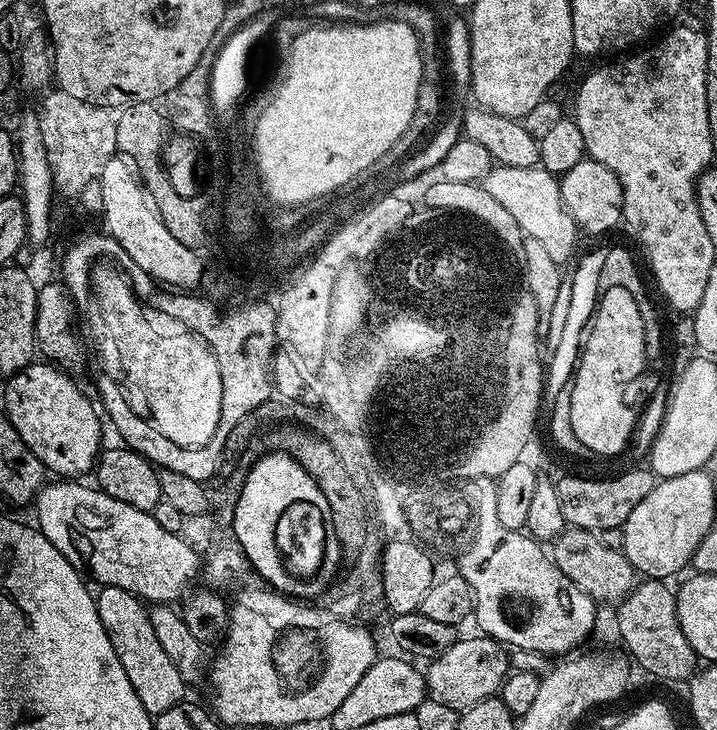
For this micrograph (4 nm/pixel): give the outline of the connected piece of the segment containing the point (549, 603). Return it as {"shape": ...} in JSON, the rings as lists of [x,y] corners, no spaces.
{"shape":[[[476,476],[476,484],[468,484],[468,488],[472,488],[472,496],[480,496],[480,516],[476,516],[476,520],[480,520],[480,528],[476,528],[476,544],[468,548],[468,556],[464,556],[464,570],[459,573],[472,588],[474,621],[480,627],[477,629],[513,649],[545,654],[568,652],[591,634],[596,624],[598,604],[559,569],[552,556],[547,551],[543,552],[540,549],[543,547],[531,536],[498,522],[498,506],[488,508],[488,481],[491,478]]]}

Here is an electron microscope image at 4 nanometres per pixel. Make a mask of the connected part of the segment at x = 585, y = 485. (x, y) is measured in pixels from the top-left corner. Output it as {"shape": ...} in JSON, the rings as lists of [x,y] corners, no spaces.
{"shape":[[[651,467],[632,468],[621,476],[612,476],[609,480],[587,480],[584,476],[564,476],[556,480],[558,502],[562,502],[562,514],[565,525],[573,529],[584,529],[595,534],[611,527],[623,529],[630,510],[654,490],[658,477]]]}

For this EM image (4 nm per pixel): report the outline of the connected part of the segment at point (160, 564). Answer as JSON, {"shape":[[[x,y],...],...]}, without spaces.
{"shape":[[[52,482],[45,483],[44,487],[40,489],[39,495],[34,501],[34,509],[36,508],[36,520],[35,523],[42,533],[52,543],[58,551],[64,555],[70,563],[77,566],[85,564],[86,567],[92,571],[92,576],[97,580],[97,585],[100,586],[118,586],[122,590],[127,592],[133,592],[136,596],[140,597],[145,602],[151,602],[152,604],[172,604],[176,602],[176,599],[183,594],[188,588],[188,583],[197,575],[198,577],[202,572],[202,556],[198,551],[195,552],[186,541],[183,540],[183,535],[171,532],[169,528],[163,528],[156,519],[152,517],[151,512],[143,512],[142,510],[135,509],[134,506],[127,505],[126,502],[112,498],[110,494],[103,492],[96,486],[87,488],[84,484],[76,484],[80,482],[56,482],[60,484],[52,484]]]}

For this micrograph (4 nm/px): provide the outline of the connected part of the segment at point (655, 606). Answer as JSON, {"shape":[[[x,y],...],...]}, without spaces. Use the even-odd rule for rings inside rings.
{"shape":[[[644,578],[623,601],[618,604],[616,628],[628,647],[627,655],[640,668],[645,668],[660,680],[683,680],[688,682],[698,672],[698,657],[687,641],[679,625],[676,609],[676,592],[668,589],[663,579]]]}

